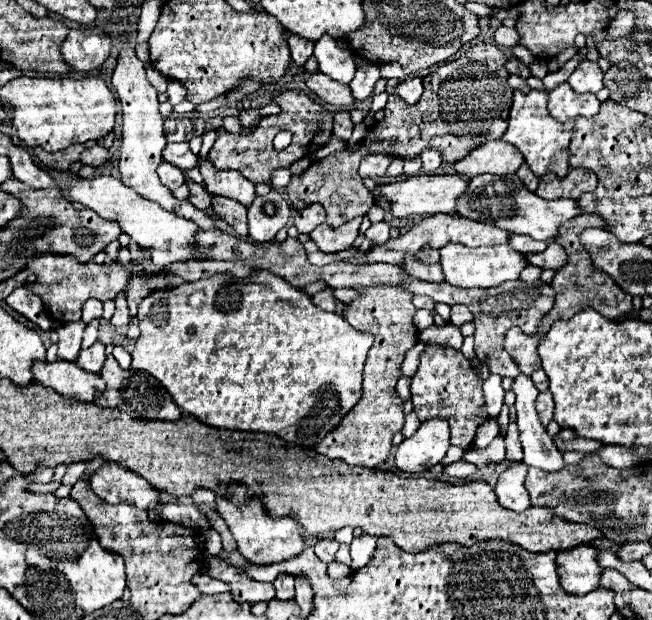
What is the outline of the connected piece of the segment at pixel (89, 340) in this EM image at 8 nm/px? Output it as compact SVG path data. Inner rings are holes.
M91 320L85 328L85 336L83 336L83 348L89 348L97 342L97 328L99 328L99 320Z

